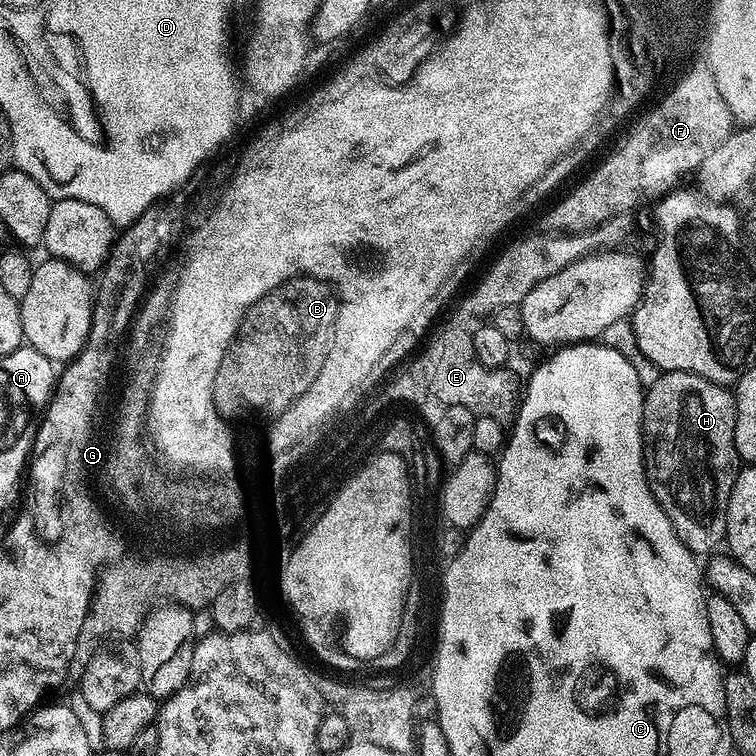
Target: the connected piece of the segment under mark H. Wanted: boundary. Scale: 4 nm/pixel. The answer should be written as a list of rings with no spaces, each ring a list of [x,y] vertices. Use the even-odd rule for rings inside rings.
[[[661,372],[646,388],[646,471],[648,485],[662,510],[670,518],[678,538],[693,554],[712,554],[726,540],[726,510],[742,467],[734,446],[736,397],[725,385],[702,378],[693,372]]]

